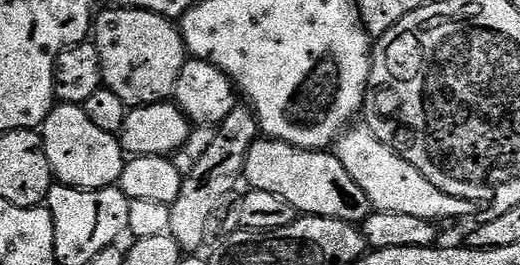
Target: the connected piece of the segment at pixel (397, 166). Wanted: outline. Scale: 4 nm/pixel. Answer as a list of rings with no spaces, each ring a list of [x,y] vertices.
[[[348,128],[338,138],[337,155],[345,171],[353,175],[353,183],[357,183],[357,187],[361,187],[365,195],[369,195],[372,210],[398,211],[400,215],[414,215],[417,219],[436,223],[451,221],[454,217],[474,215],[477,209],[476,202],[457,199],[441,191],[441,187],[429,183],[429,179],[425,179],[425,175],[421,175],[417,167],[413,167],[404,157],[398,157],[385,143],[381,143],[381,139],[377,139],[377,135],[373,135],[371,129],[355,128]]]

